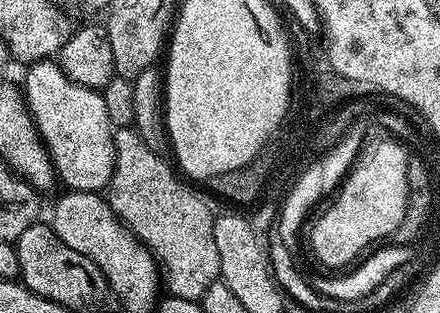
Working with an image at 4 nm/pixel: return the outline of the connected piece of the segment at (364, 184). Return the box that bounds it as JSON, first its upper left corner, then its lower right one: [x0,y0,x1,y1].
[312,139,410,269]

